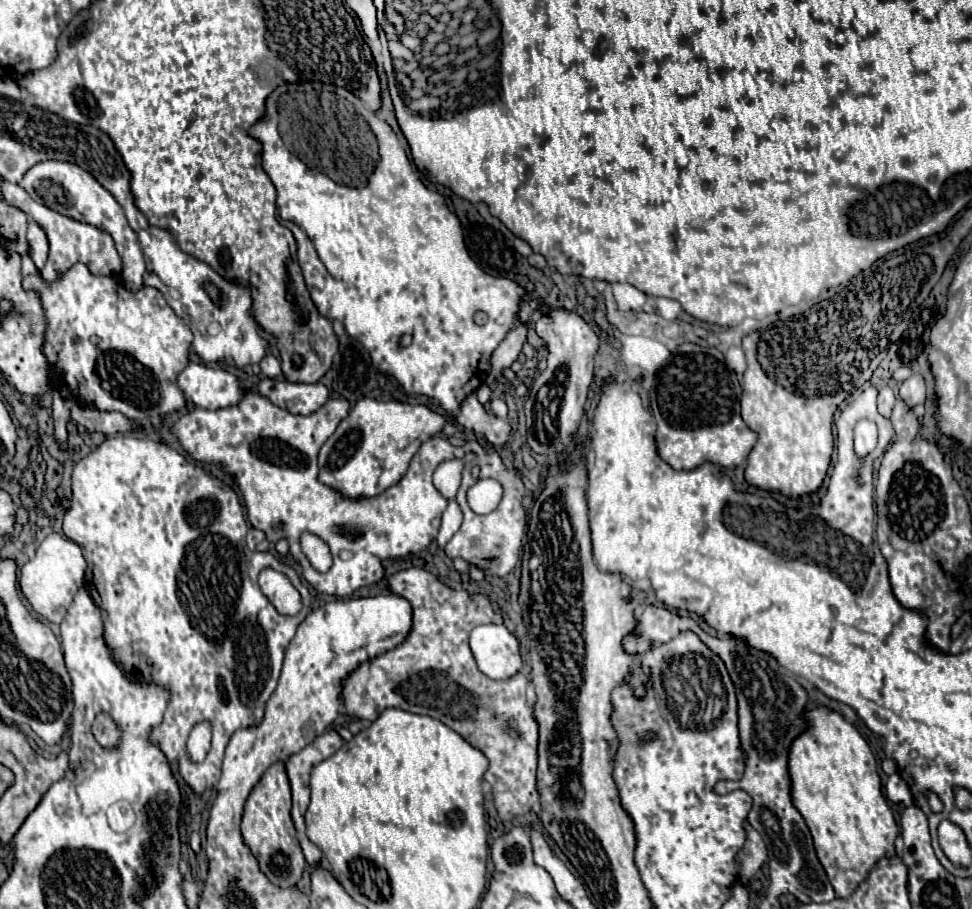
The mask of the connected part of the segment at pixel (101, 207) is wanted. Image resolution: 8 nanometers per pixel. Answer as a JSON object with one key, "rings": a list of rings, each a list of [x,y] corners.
{"rings":[[[45,160],[35,164],[33,168],[29,168],[23,176],[23,180],[19,182],[19,186],[23,190],[27,190],[27,194],[45,204],[47,208],[71,216],[79,222],[87,222],[93,224],[105,232],[109,232],[115,240],[115,248],[121,256],[123,269],[121,279],[123,286],[127,290],[139,290],[144,285],[143,275],[145,274],[145,258],[141,254],[139,242],[137,242],[137,234],[129,228],[127,218],[119,206],[119,202],[113,198],[113,194],[109,190],[105,190],[87,170],[79,168],[73,162],[59,162],[59,160]]]}

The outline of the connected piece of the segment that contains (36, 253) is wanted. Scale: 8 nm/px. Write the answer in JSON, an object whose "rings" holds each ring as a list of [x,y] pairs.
{"rings":[[[35,222],[28,224],[27,244],[29,244],[31,258],[33,258],[35,266],[37,266],[37,268],[43,268],[45,262],[47,262],[47,250],[49,250],[49,246],[47,246],[47,236],[45,236],[45,232],[43,232]]]}

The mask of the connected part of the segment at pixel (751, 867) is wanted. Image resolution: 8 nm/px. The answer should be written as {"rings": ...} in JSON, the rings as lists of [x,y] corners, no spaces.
{"rings":[[[745,824],[745,828],[747,828],[747,842],[743,850],[737,854],[737,860],[741,864],[741,874],[739,874],[741,882],[751,882],[755,872],[767,862],[767,848],[757,830],[753,830],[749,824]]]}

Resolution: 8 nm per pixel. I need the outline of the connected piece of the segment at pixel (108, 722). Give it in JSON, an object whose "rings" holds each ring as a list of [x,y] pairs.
{"rings":[[[99,714],[93,722],[93,736],[105,748],[115,748],[121,742],[121,728],[109,714]]]}

